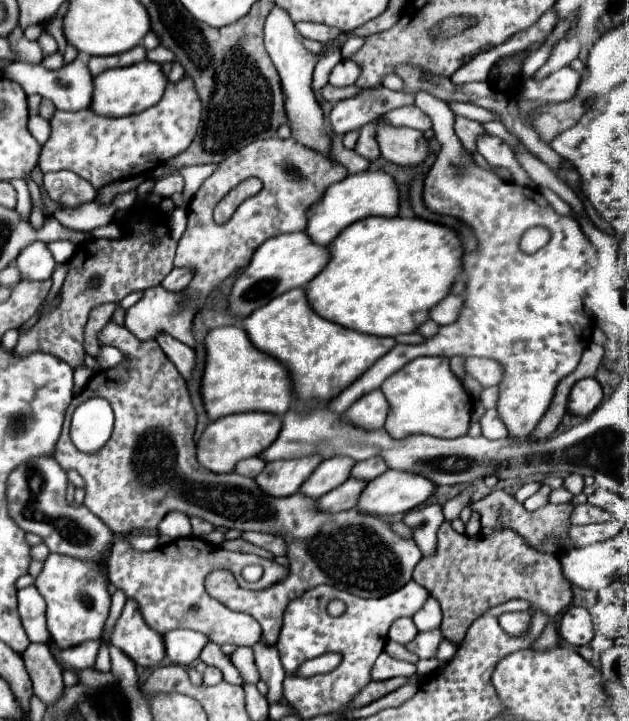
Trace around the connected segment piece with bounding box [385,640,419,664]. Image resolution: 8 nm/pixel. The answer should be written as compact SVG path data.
M387 642L385 644L385 652L389 654L389 656L393 656L393 658L397 658L397 660L405 660L405 662L411 662L411 664L417 664L417 656L413 654L413 652L409 652L405 646L401 646L401 644L397 644L397 642Z

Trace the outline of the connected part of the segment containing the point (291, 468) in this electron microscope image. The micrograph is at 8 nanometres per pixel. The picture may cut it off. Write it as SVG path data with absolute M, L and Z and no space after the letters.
M317 454L293 460L275 460L265 466L255 482L265 494L275 498L287 498L297 492L299 484L305 482L305 478L315 470L321 460L323 458Z

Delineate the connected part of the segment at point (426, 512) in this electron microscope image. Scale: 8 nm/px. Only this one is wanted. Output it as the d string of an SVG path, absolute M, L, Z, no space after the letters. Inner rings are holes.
M429 504L415 508L405 514L403 522L413 528L413 540L419 546L419 550L429 556L437 544L437 528L443 522L443 508L441 504Z

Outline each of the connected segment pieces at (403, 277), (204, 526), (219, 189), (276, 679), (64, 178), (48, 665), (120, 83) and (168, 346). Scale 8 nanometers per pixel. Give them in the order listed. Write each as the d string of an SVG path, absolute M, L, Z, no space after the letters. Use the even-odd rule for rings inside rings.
M369 218L351 224L329 246L329 262L307 286L309 306L325 320L371 334L415 332L461 274L461 240L439 224L421 218Z
M191 518L191 526L193 526L193 534L197 538L205 538L207 534L211 534L215 530L213 524L209 524L207 520L201 520L201 518Z
M293 138L255 140L253 144L235 150L231 156L219 162L217 170L201 184L201 188L189 202L187 208L189 222L185 234L179 240L177 258L175 258L175 266L195 268L195 278L187 286L187 292L197 296L197 304L201 306L207 294L219 282L223 282L229 274L249 264L253 252L265 240L287 232L301 232L305 228L305 210L311 204L315 204L331 184L347 176L348 171L343 165L336 161L321 160L317 152L297 144ZM249 176L255 176L263 182L261 191L245 200L231 216L229 222L217 224L213 220L215 204L231 188L235 188L241 180Z
M261 642L253 646L253 652L255 652L255 664L259 668L261 680L269 686L265 698L269 704L279 704L283 698L283 676L285 676L281 668L279 652L275 646L265 646Z
M69 170L47 172L43 178L43 186L53 200L69 208L81 202L91 202L95 198L95 188L87 180Z
M31 644L23 656L25 668L33 680L35 696L45 704L57 704L65 694L65 684L61 680L61 668L49 652L47 644Z
M149 60L125 68L109 68L99 76L93 76L93 100L89 110L95 116L109 116L109 118L139 114L161 100L165 84L167 76L161 72L161 66Z
M157 334L157 342L159 342L161 350L167 354L167 358L177 366L181 376L187 380L191 376L191 368L195 364L193 350L167 334Z

